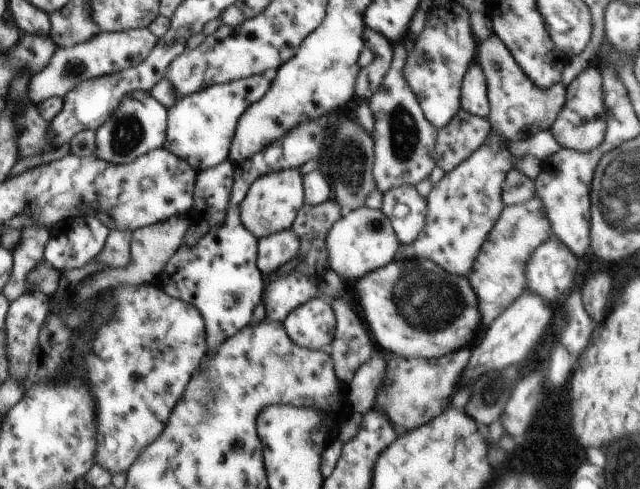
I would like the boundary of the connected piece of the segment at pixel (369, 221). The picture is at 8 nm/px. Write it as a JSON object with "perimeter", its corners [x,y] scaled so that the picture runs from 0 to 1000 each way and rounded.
{"perimeter":[[[573,421],[536,434],[509,481],[513,540],[544,581],[564,571],[567,562],[595,550],[617,532],[625,501],[608,446],[594,429]]]}

